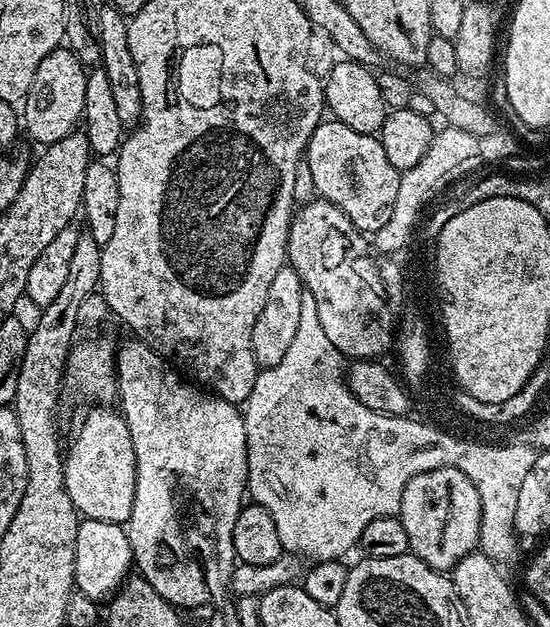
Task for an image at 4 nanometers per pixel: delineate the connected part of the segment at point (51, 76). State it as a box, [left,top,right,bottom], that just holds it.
[22,48,87,147]

